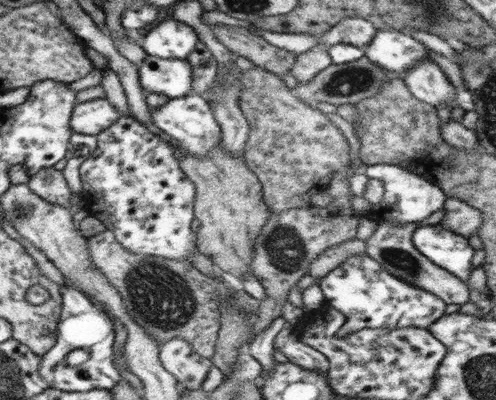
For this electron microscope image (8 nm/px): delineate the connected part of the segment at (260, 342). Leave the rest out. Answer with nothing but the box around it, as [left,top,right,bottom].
[246,315,286,371]

